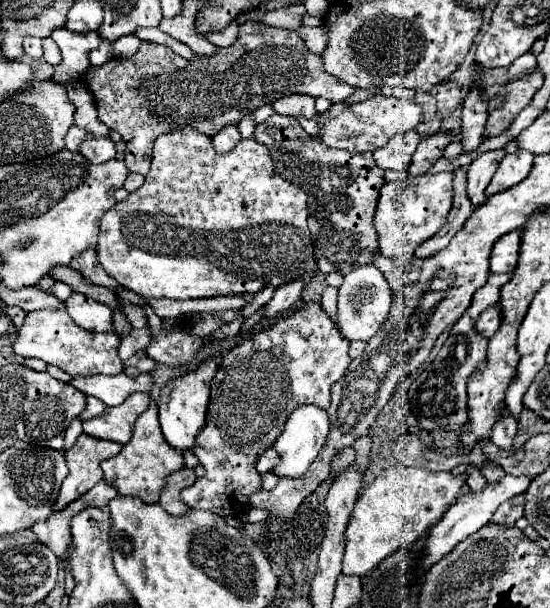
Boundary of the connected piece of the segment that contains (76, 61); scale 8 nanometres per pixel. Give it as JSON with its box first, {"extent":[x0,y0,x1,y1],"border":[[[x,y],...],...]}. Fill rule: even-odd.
{"extent":[51,29,101,81],"border":[[[55,29],[51,33],[55,43],[61,49],[61,63],[55,67],[53,79],[55,81],[75,81],[87,67],[89,67],[89,51],[97,49],[101,37],[97,31],[89,31],[89,35],[77,35],[69,29]]]}

